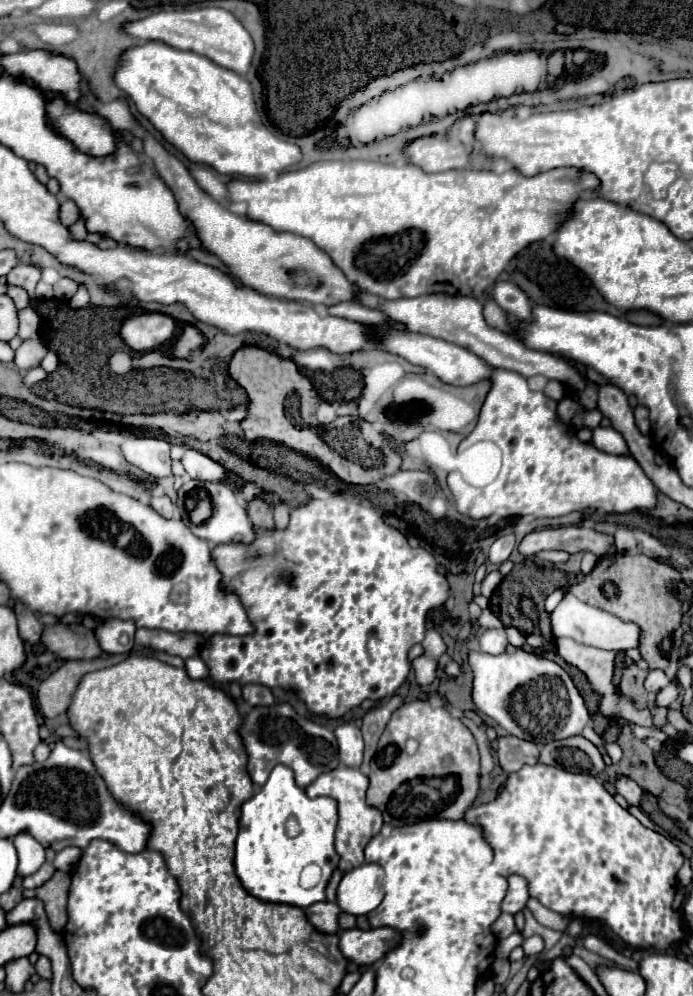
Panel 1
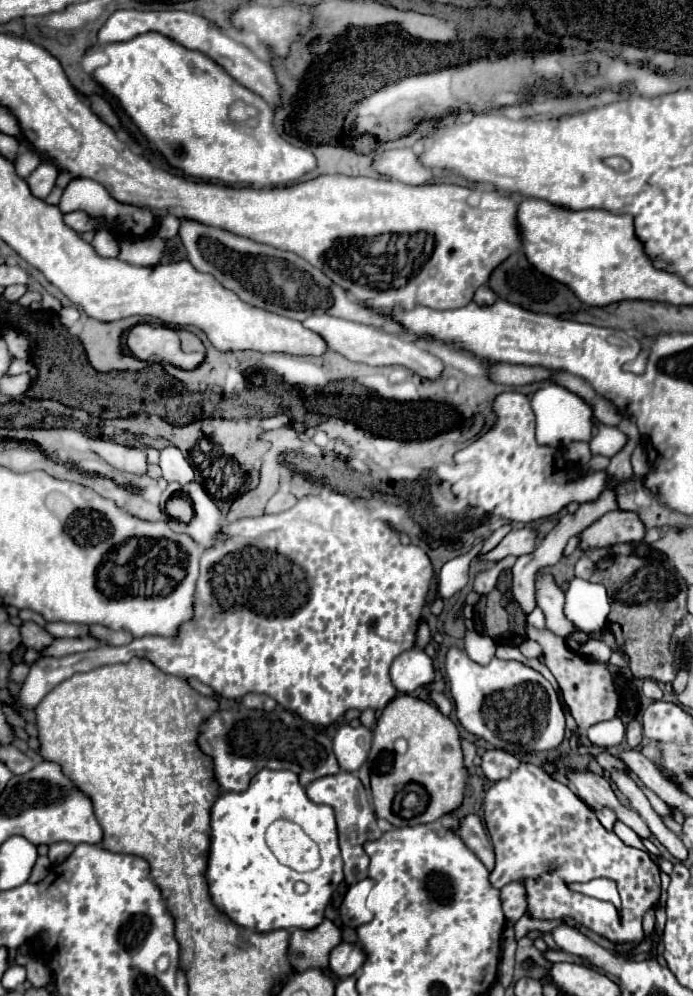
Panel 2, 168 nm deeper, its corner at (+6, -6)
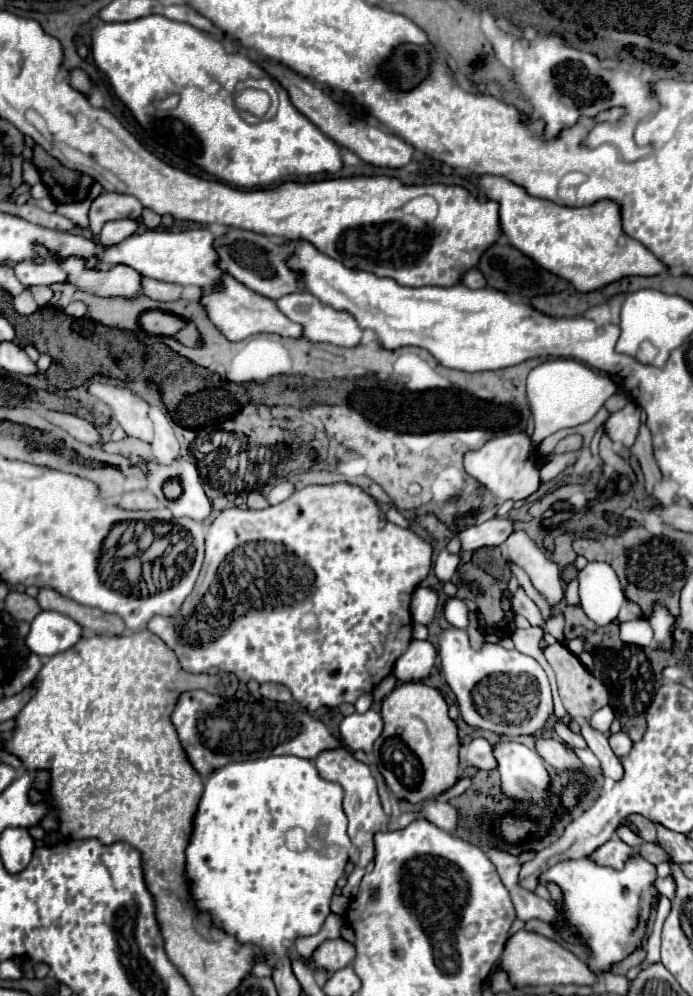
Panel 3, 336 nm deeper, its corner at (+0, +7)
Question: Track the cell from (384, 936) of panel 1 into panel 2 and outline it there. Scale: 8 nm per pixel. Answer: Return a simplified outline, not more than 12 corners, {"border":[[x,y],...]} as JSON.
{"border":[[357,944],[335,946],[329,968],[347,978],[363,966],[365,954]]}

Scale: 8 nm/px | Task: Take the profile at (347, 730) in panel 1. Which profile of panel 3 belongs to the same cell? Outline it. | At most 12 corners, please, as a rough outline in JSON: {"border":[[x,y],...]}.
{"border":[[351,713],[341,739],[351,751],[373,749],[383,731],[381,715]]}

